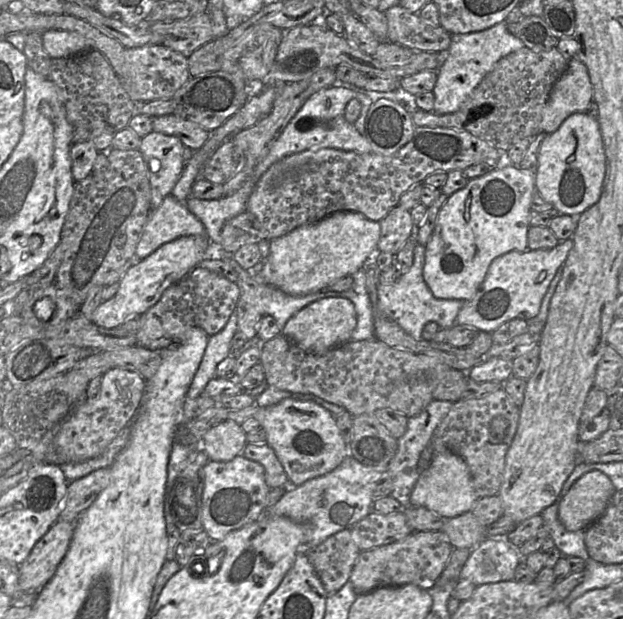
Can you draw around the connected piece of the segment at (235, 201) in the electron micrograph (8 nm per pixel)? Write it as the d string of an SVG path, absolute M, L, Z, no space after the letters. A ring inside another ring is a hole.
M254 174L231 196L221 199L204 200L188 197L186 205L203 224L206 236L212 246L220 246L221 230L224 224L247 208L247 201L255 186Z

